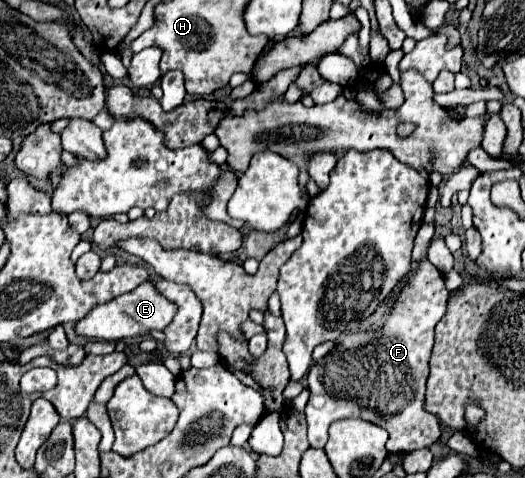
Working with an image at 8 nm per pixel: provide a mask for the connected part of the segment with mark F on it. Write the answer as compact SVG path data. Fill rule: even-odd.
M433 226L419 228L413 248L413 262L417 262L417 268L409 282L401 288L401 294L395 298L395 310L384 317L381 326L375 329L372 326L366 331L351 331L351 334L347 334L337 344L335 350L331 350L321 362L315 362L311 366L311 372L307 374L311 398L305 408L311 448L323 448L327 442L327 428L343 418L363 418L383 426L389 432L387 450L395 454L407 454L419 448L427 448L441 436L439 420L425 410L425 382L429 376L429 358L433 350L433 328L443 318L449 298L443 274L427 260L427 246L433 234Z

